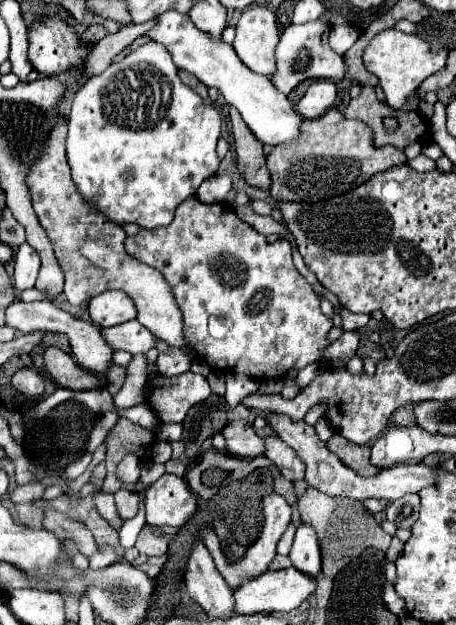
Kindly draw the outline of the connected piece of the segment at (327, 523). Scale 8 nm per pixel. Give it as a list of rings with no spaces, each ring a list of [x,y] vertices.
[[[310,488],[298,498],[298,512],[304,524],[310,524],[320,542],[322,552],[322,572],[326,578],[334,578],[350,560],[358,558],[366,548],[376,548],[386,552],[392,536],[386,534],[376,518],[362,506],[362,502],[352,498],[334,498],[316,488]]]

